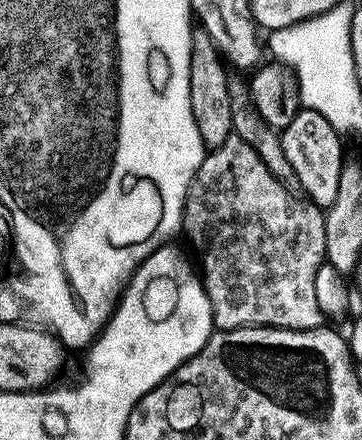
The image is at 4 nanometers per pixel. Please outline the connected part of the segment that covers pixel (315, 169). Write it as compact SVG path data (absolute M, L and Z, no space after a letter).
M301 110L297 112L296 117L290 122L290 126L286 126L280 132L280 141L282 142L282 150L286 150L286 158L290 158L290 166L294 166L294 174L298 174L298 182L302 182L304 187L303 195L307 197L312 204L321 210L331 208L334 198L338 198L338 182L340 181L340 171L345 168L346 160L344 160L344 152L340 149L340 140L342 140L341 133L334 130L334 126L330 126L330 122L326 122L326 118L322 118L322 114L313 112L311 110Z

